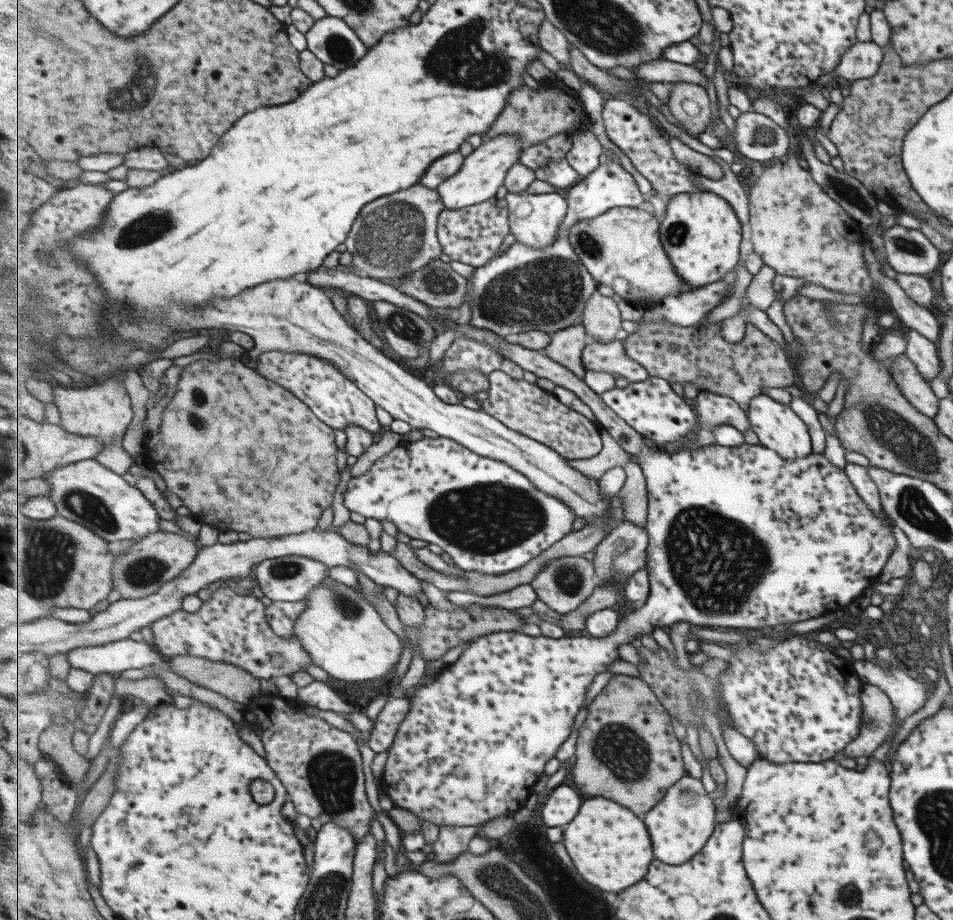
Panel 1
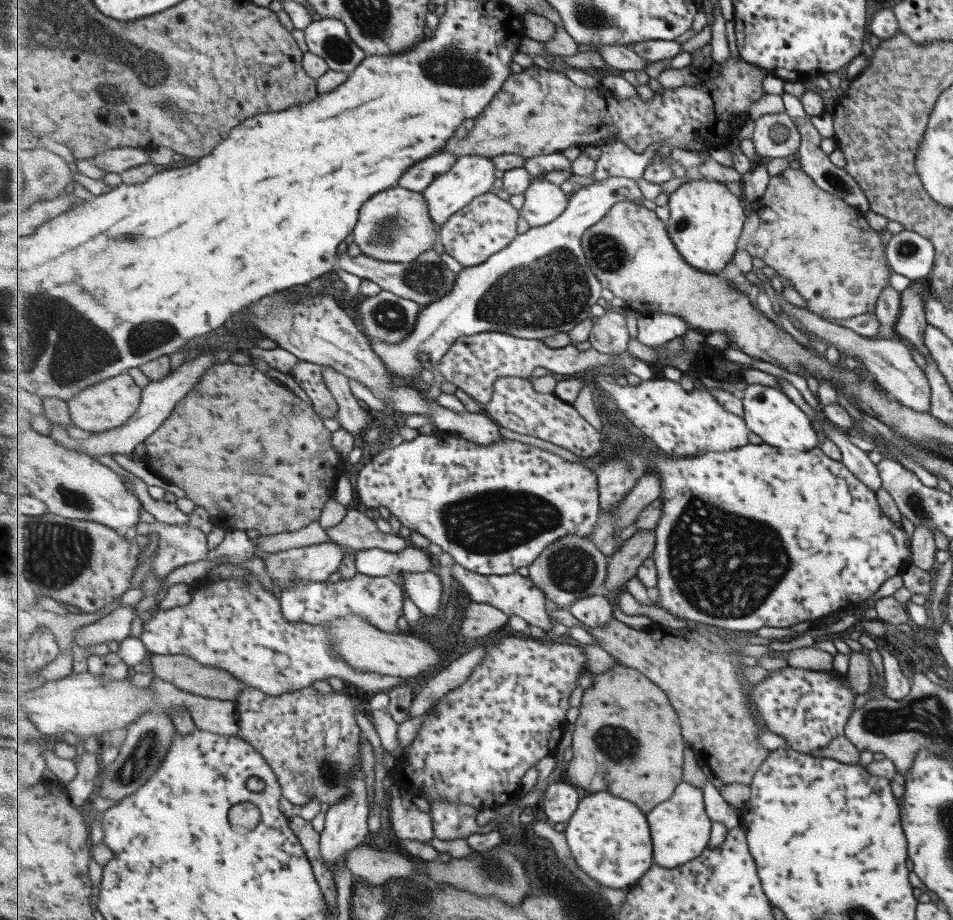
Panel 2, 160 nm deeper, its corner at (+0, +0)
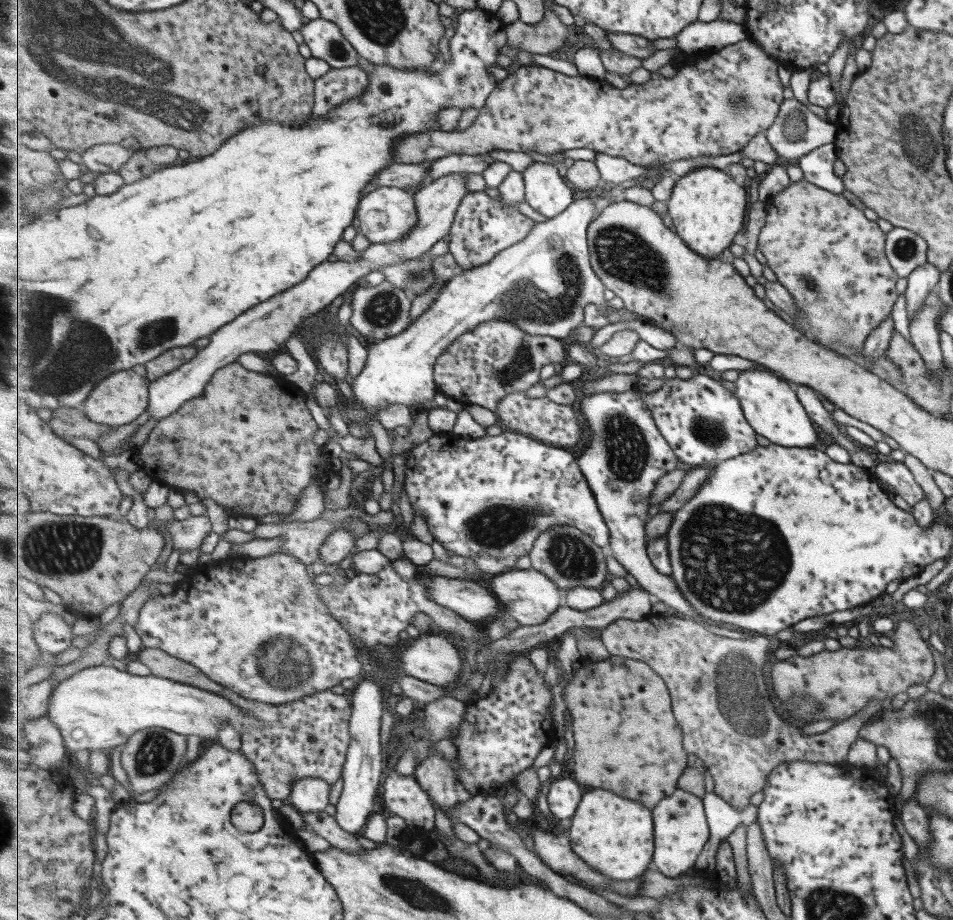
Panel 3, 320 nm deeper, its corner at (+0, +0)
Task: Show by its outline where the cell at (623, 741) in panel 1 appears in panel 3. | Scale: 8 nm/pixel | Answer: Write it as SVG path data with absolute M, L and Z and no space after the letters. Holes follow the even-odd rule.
M613 655L600 661L583 660L563 691L564 702L573 718L572 774L577 784L619 792L619 796L639 800L649 808L655 808L679 790L679 780L688 768L689 753L684 746L682 725L674 715L670 688L650 664Z

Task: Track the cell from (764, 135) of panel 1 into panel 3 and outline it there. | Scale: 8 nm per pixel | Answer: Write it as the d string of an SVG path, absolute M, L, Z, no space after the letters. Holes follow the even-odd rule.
M791 97L782 100L774 126L765 133L771 141L777 156L787 158L787 160L795 160L795 158L799 159L800 156L805 156L808 152L824 144L833 143L836 137L836 128L834 124L828 123L826 120L819 118L814 112L811 112L795 97Z

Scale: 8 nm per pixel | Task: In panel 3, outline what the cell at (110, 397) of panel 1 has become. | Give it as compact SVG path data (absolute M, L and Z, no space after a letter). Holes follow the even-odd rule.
M135 370L116 372L102 380L89 395L82 408L89 420L99 424L120 427L135 422L150 405L150 381Z

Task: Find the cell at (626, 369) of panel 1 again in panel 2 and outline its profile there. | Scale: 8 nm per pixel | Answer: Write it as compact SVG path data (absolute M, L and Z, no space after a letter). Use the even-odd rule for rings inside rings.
M483 332L479 335L461 337L440 360L436 368L444 380L456 385L484 408L494 396L495 383L504 376L531 379L535 368L539 368L539 366L549 372L562 375L573 375L577 372L581 374L585 370L608 372L611 364L615 363L622 366L625 372L635 374L642 381L655 379L660 375L655 366L641 360L629 351L623 354L603 354L590 348L581 352L573 344L564 348L549 348L541 339L527 339L503 334L503 332Z

